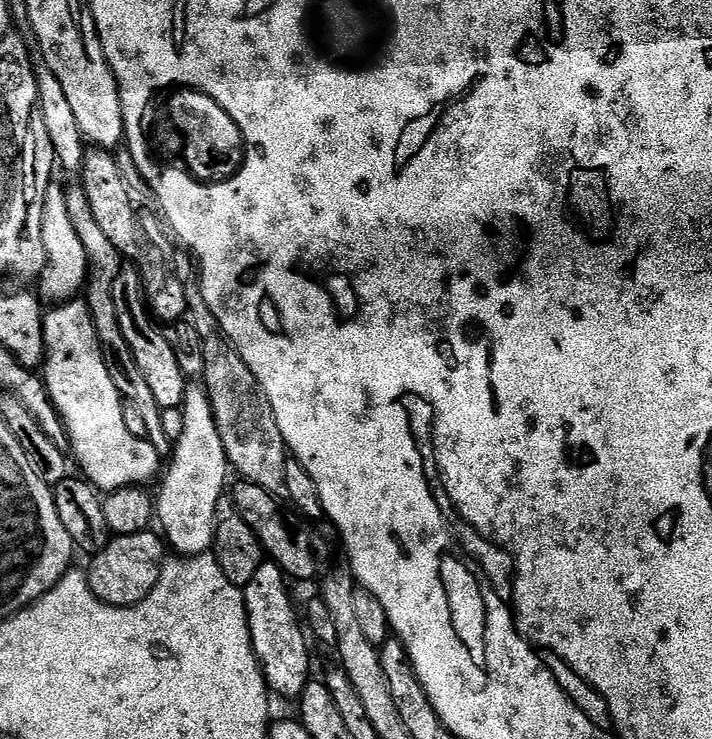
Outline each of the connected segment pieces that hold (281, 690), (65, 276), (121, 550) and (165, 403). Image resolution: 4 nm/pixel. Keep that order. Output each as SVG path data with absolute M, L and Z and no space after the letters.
M265 559L262 566L258 566L258 571L254 573L254 578L243 585L244 601L246 602L246 614L248 615L248 625L250 626L250 638L254 646L254 654L260 663L260 669L264 675L264 680L273 693L280 696L292 696L298 698L302 690L310 683L308 667L312 660L308 657L309 637L306 635L305 625L302 623L302 616L296 613L296 608L292 605L292 596L288 593L289 577L273 560Z
M59 182L49 184L46 190L46 206L42 210L42 242L46 246L48 265L39 277L38 292L45 301L67 302L81 295L88 278L88 259L86 250L74 231L74 222L70 222L70 210L66 210L66 188Z
M155 531L112 536L104 549L91 557L92 569L86 575L94 594L103 604L115 608L133 608L142 602L154 590L160 580L160 571L164 569L166 544Z
M128 266L121 267L118 278L114 278L114 310L118 314L122 334L134 354L134 362L138 362L138 370L142 370L147 384L150 385L150 391L154 394L154 402L158 402L161 410L179 409L183 405L189 381L179 368L172 340L165 334L163 336L155 328L157 325L150 315L145 296L146 288L142 280L140 284L139 274Z

